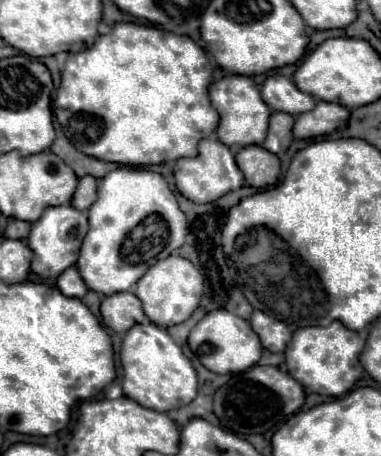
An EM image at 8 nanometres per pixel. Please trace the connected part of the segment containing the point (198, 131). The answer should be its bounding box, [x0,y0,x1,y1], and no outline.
[53,22,219,166]

